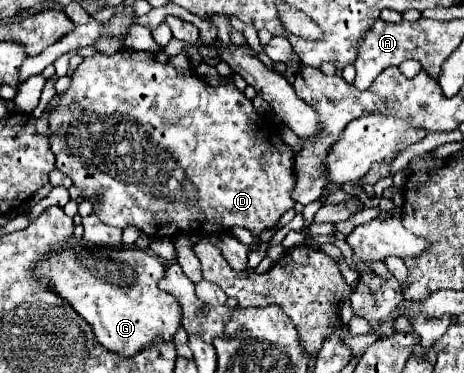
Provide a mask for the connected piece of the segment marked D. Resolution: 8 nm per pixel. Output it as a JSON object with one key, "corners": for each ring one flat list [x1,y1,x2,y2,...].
{"corners":[[124,49,124,53,120,51,114,55,86,57,74,71,70,89,58,95,58,107,50,109,48,123,52,129,52,137,48,137,48,139,50,139,50,149,56,155,56,167,64,175,68,175,74,181,74,185,86,193,86,197,96,199,96,193,102,195,102,203,94,203,94,213,106,225,114,225,120,229,134,225,142,233,146,233,148,237,154,237,154,239,176,237,182,233,190,233,190,235,198,235,198,237,204,237,204,235,216,237,216,235,230,231,232,227,244,227,254,237,260,237,264,231,274,229,276,223,280,221,280,217,288,209,294,207,294,199,290,197,292,189,296,185,294,153,288,145,284,145,284,141,278,135,278,129,268,125,262,119,262,115,258,115,254,111,252,101,246,99,246,95,242,91,238,91,234,83,212,87,212,85,200,81,200,77,194,71,178,73,172,65,158,63,152,57,148,57,148,53,144,53,144,51]]}

